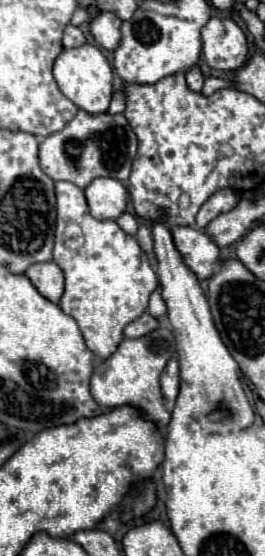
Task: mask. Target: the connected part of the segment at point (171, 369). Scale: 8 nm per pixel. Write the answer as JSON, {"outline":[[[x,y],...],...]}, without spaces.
{"outline":[[[170,359],[168,365],[164,367],[162,375],[160,375],[160,387],[166,399],[176,399],[178,393],[178,385],[180,385],[180,371],[176,365],[176,359]]]}

